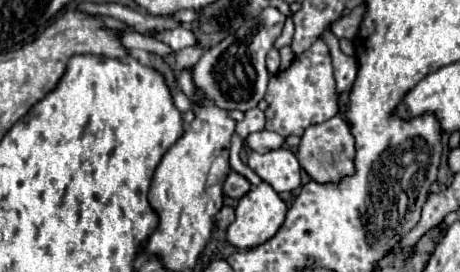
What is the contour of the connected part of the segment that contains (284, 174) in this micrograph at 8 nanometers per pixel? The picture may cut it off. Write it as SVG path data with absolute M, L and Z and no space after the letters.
M274 149L270 153L256 153L250 151L248 155L248 167L256 171L262 181L270 183L274 191L294 191L300 187L300 163L296 155L286 149Z

